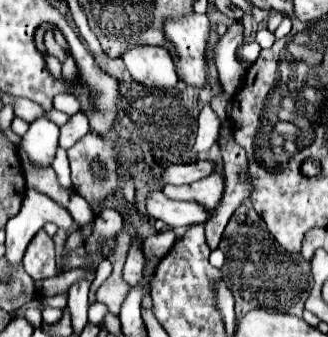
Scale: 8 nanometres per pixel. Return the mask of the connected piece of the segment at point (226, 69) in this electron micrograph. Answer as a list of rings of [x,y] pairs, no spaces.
[[[233,23],[225,35],[219,37],[215,49],[213,49],[213,57],[215,57],[215,65],[219,71],[219,77],[223,79],[223,91],[229,95],[235,95],[239,85],[241,85],[241,77],[245,73],[245,69],[239,65],[237,61],[237,47],[243,43],[243,27],[241,23]]]

